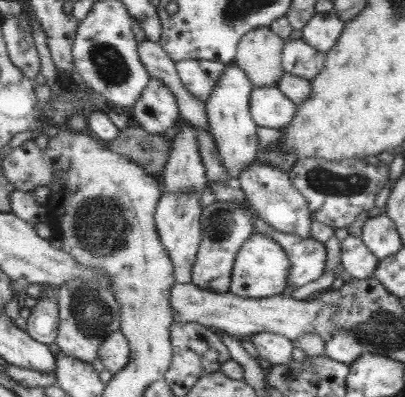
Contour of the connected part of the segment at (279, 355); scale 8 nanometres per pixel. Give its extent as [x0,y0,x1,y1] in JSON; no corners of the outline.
[249,333,296,365]

